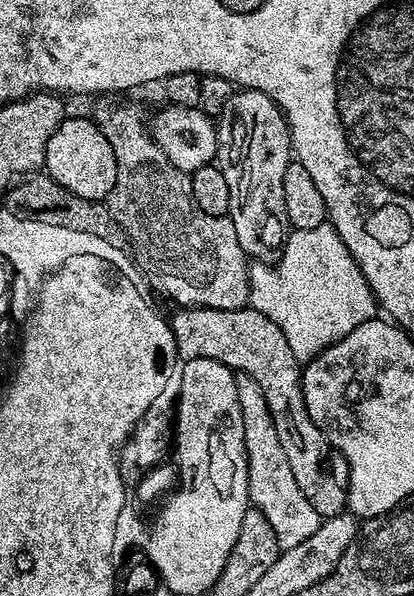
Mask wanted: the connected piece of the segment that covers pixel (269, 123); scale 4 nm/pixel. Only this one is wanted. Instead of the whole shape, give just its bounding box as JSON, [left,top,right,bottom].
[216,89,294,260]

